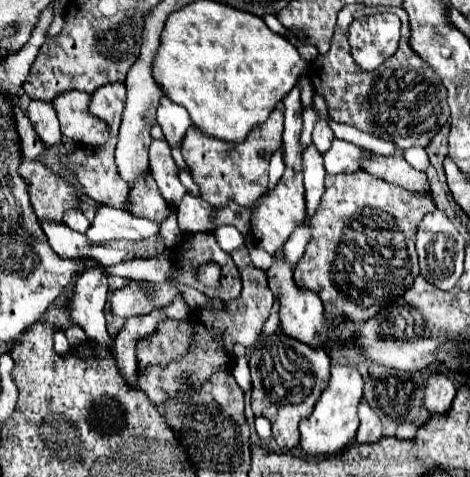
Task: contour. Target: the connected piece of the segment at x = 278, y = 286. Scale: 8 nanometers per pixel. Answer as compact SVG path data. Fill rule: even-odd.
M276 254L276 260L268 270L268 280L270 280L272 292L274 294L278 292L278 296L280 296L280 304L282 304L280 306L280 326L288 336L298 338L298 340L302 340L304 344L310 344L310 346L320 346L320 344L326 344L326 342L338 342L338 338L342 342L346 342L346 344L352 342L354 330L352 330L352 326L348 322L342 322L342 320L338 320L334 324L326 322L326 318L322 314L324 308L322 308L322 302L320 302L318 294L296 288L294 278L292 278L292 268L290 268L290 264L286 264L282 254ZM336 328L340 330L340 334L334 332Z

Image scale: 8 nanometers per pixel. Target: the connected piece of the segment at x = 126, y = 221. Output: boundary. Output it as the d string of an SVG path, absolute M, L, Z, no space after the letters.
M100 206L92 228L86 232L90 244L100 244L108 240L144 240L156 236L160 224L148 218L138 218L126 210L116 210L110 206Z

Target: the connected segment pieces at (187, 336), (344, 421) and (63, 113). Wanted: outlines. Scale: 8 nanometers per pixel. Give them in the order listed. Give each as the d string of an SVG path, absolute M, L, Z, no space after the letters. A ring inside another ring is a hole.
M164 318L162 322L158 322L156 332L138 342L138 366L168 366L172 360L178 360L194 342L192 330L194 326L188 318Z
M332 366L328 388L318 398L314 412L300 422L300 450L306 454L330 454L346 448L358 430L356 408L362 400L362 376L352 366Z
M70 90L54 102L62 134L84 146L104 144L110 136L110 126L90 112L90 94Z

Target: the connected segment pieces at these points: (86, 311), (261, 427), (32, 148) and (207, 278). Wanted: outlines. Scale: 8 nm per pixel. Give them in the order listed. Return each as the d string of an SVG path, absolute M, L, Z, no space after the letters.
M102 264L88 268L76 282L74 296L70 298L70 318L84 328L88 334L88 340L94 340L96 344L110 348L112 338L106 330L104 320L104 304L106 304L106 292L108 292L108 276Z
M256 416L256 420L254 420L254 426L256 426L256 432L258 432L258 436L260 436L262 440L270 440L270 438L272 438L270 422L268 422L266 418L260 418L260 416Z
M26 114L18 116L18 132L22 132L22 158L24 160L34 160L46 150L46 144L38 138Z
M214 262L200 264L196 268L196 280L206 288L218 288L220 286L220 268Z

